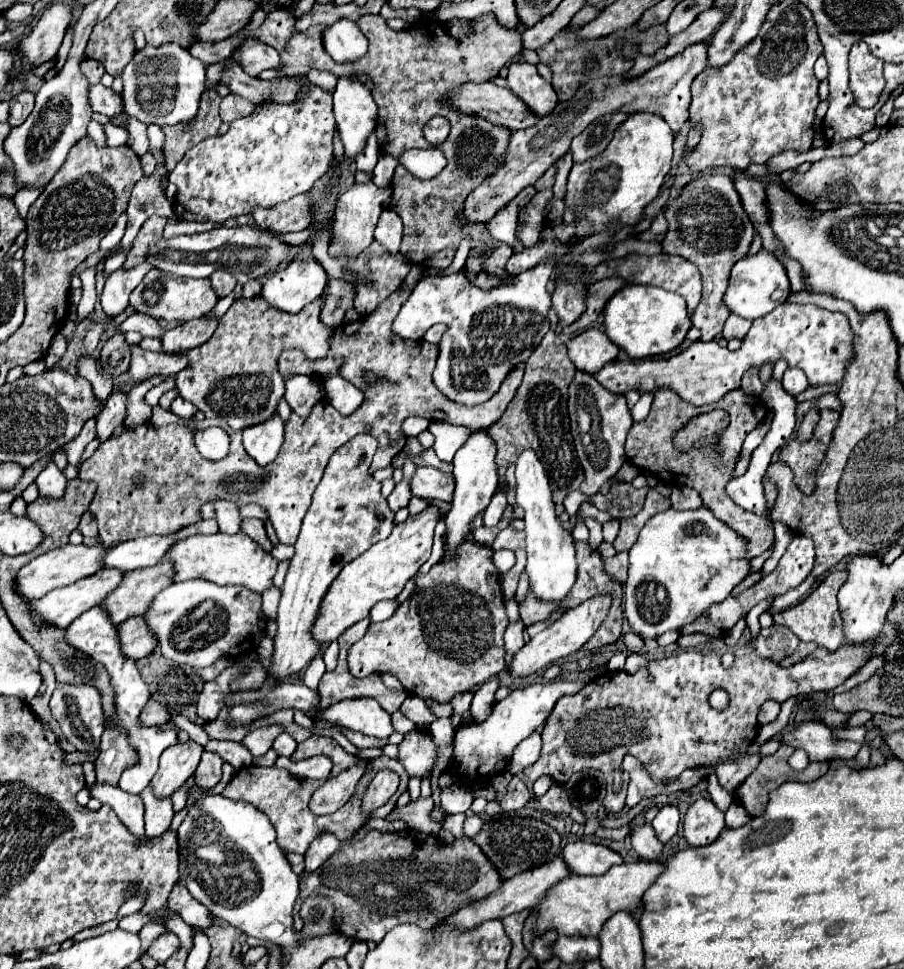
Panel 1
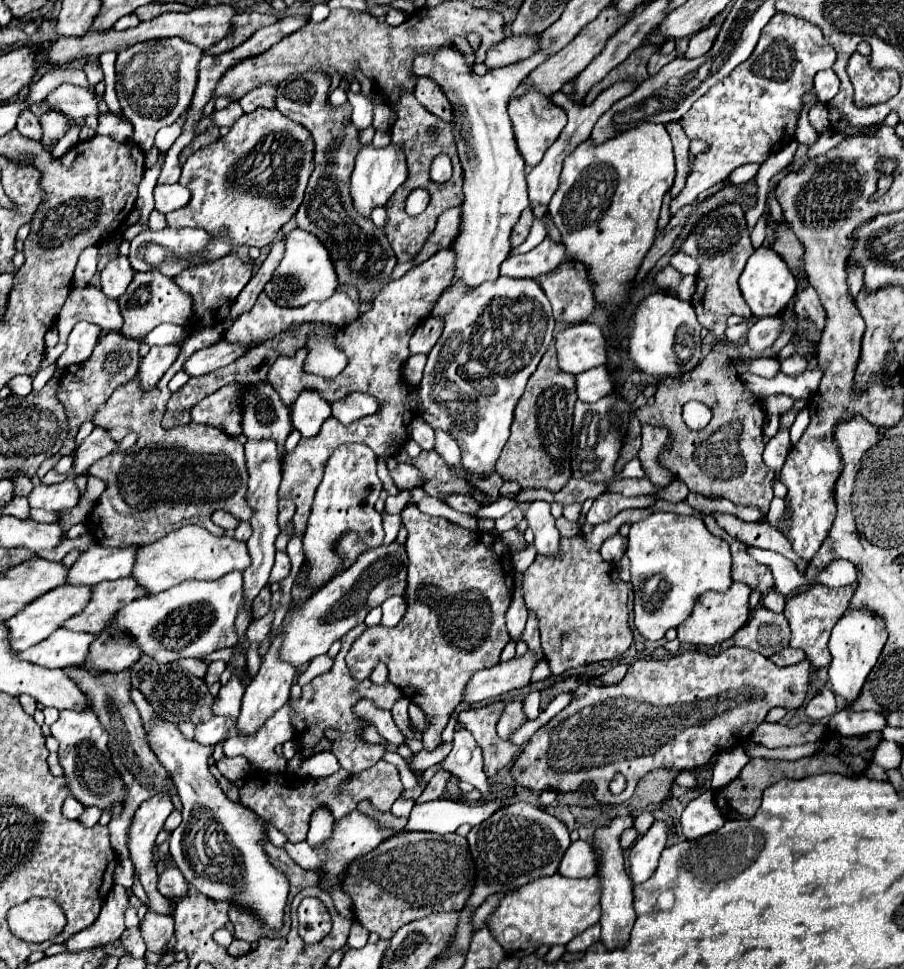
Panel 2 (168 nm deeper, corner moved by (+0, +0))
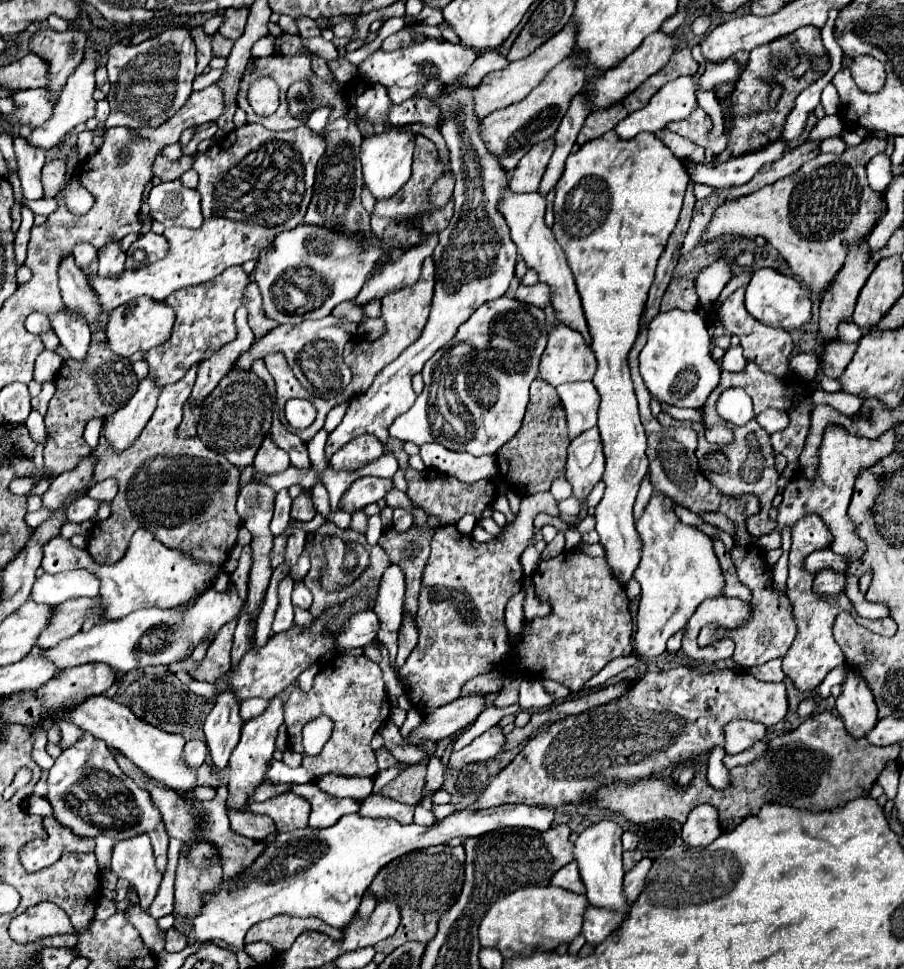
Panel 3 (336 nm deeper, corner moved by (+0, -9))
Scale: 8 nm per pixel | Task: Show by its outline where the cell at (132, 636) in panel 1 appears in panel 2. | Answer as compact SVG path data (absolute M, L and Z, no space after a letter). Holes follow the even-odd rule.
M102 631L92 643L84 667L94 673L118 673L130 669L140 659L140 655L140 647L136 647L136 643L128 639L128 635L106 635L106 631Z

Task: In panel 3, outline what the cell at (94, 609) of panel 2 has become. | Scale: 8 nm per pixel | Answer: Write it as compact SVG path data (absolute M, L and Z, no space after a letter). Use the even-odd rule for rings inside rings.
M76 598L76 600L66 600L64 604L56 606L52 610L52 618L48 622L48 628L38 636L36 646L38 648L52 648L60 640L66 640L74 636L80 626L84 624L84 616L92 612L92 616L100 616L100 600L96 598Z

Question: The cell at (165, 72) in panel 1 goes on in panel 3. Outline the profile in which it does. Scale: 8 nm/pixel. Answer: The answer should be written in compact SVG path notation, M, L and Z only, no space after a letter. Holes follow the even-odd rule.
M170 26L136 46L112 44L108 48L106 68L112 84L108 94L112 110L102 126L160 126L174 116L192 94L192 80L196 76L196 44L186 26Z

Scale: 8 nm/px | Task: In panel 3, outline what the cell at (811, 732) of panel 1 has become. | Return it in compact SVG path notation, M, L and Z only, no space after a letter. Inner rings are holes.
M732 720L724 728L724 750L726 754L738 754L746 748L750 748L756 740L762 740L766 736L766 726L750 720Z

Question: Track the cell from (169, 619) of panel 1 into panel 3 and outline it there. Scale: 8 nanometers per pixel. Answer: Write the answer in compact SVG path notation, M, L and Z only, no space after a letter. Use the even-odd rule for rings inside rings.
M230 586L230 592L224 592L224 594L216 590L208 590L196 600L192 608L186 608L184 612L176 612L172 608L136 610L120 620L100 622L92 626L88 632L80 630L76 636L62 640L60 644L44 650L42 656L48 662L52 662L56 670L66 670L66 668L90 664L90 662L94 664L102 662L116 672L118 670L128 672L128 670L146 668L146 666L180 662L182 656L192 652L208 632L216 634L226 622L236 618L240 614L240 608L242 608L242 600L238 598L234 586Z

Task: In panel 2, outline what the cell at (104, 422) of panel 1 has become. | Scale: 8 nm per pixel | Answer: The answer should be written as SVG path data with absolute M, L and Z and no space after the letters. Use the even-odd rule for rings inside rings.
M96 427L90 437L82 441L82 445L76 449L76 461L74 461L74 475L84 475L86 469L98 461L104 455L112 455L116 451L126 451L136 443L138 435L136 433L128 434L120 443L116 443L104 427Z

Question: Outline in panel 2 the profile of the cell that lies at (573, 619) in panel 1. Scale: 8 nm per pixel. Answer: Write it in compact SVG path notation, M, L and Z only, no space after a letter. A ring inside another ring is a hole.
M526 651L524 655L498 663L492 669L478 671L470 679L470 683L464 691L464 701L476 705L482 701L490 701L512 689L526 687L532 679L532 671L536 669L536 665L542 659L544 659L544 655L538 655L536 651Z

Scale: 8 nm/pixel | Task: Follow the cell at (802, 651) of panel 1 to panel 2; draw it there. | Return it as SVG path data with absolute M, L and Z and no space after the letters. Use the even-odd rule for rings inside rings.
M788 647L788 649L782 649L780 653L772 655L772 657L770 657L770 661L774 661L774 663L776 663L776 665L780 665L780 667L784 667L784 665L794 665L794 663L802 661L804 657L806 657L806 655L804 655L804 651L802 651L802 649Z

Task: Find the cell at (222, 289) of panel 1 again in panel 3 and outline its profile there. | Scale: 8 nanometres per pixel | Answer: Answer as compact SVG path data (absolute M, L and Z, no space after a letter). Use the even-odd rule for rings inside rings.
M236 266L216 276L216 280L208 280L208 284L180 288L172 292L168 300L164 300L164 304L168 304L176 314L172 334L164 344L150 348L144 354L144 360L148 362L150 368L150 378L158 388L178 382L192 364L200 364L208 360L214 352L218 352L222 346L230 344L236 338L234 312L242 304L242 296L248 282L250 280L244 274L242 266Z

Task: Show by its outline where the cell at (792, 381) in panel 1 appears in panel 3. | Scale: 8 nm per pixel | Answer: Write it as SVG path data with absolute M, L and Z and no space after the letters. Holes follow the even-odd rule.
M802 352L802 354L796 354L792 360L790 360L790 368L796 376L804 378L804 380L814 380L816 376L816 368L818 368L818 358L814 352Z

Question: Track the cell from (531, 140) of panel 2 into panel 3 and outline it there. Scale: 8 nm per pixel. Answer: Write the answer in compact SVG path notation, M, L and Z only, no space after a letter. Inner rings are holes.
M546 140L540 142L536 146L532 146L532 150L518 162L516 170L512 172L510 180L508 180L508 190L510 192L536 192L538 184L542 180L544 168L552 156L552 148L554 148L554 140Z

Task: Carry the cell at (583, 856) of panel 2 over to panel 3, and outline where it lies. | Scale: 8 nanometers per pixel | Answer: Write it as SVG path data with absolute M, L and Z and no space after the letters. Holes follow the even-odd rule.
M574 862L566 864L564 868L560 868L556 872L556 876L552 876L550 884L558 886L558 888L564 888L564 890L570 890L570 892L576 892L576 894L584 894L584 884L580 880L578 868L576 868Z

